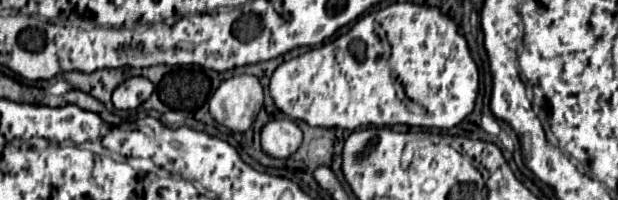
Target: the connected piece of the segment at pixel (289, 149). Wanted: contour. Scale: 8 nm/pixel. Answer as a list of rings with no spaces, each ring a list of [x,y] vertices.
[[[292,119],[270,121],[262,129],[262,149],[270,157],[286,159],[296,153],[302,143],[302,131]]]

